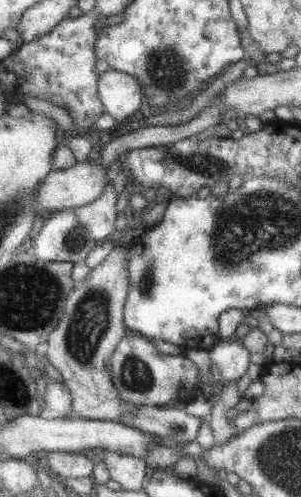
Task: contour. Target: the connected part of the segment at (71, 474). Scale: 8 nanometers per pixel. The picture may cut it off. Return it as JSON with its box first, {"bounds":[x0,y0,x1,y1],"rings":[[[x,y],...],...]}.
{"bounds":[47,451,96,481],"rings":[[[47,451],[47,470],[63,481],[69,478],[90,477],[96,460],[82,452]]]}

